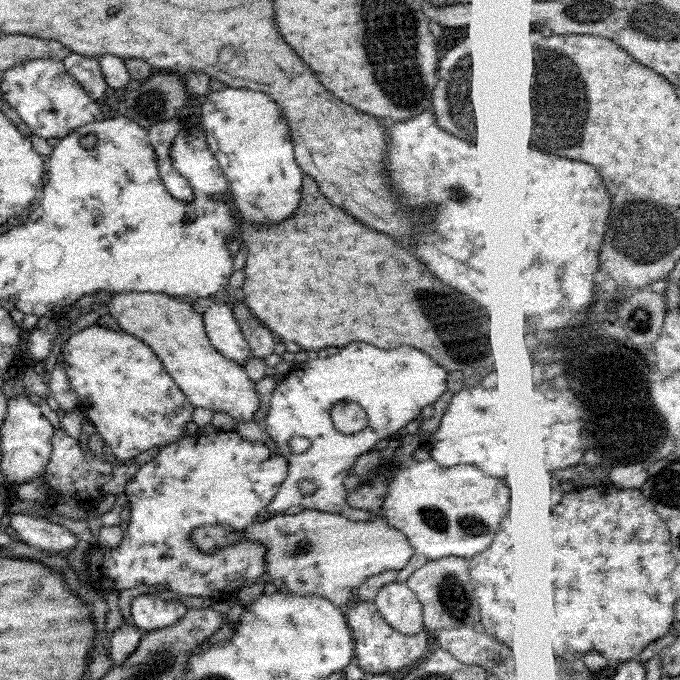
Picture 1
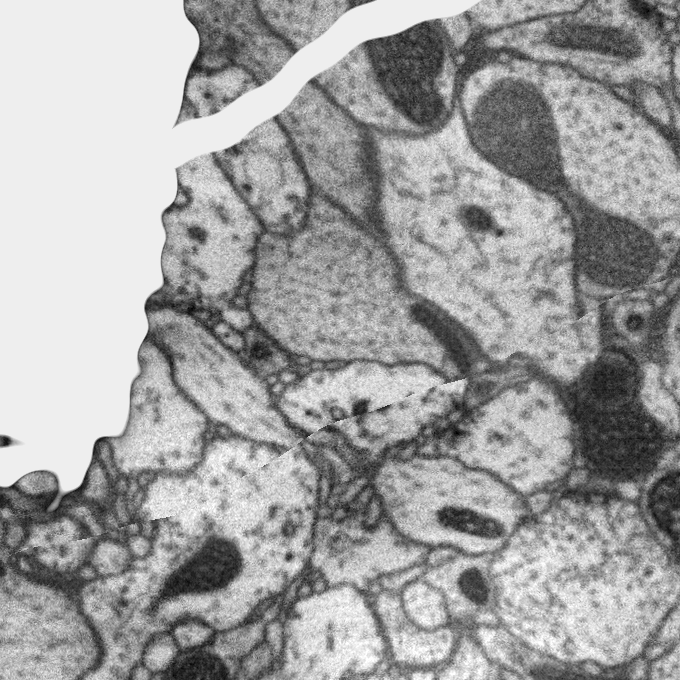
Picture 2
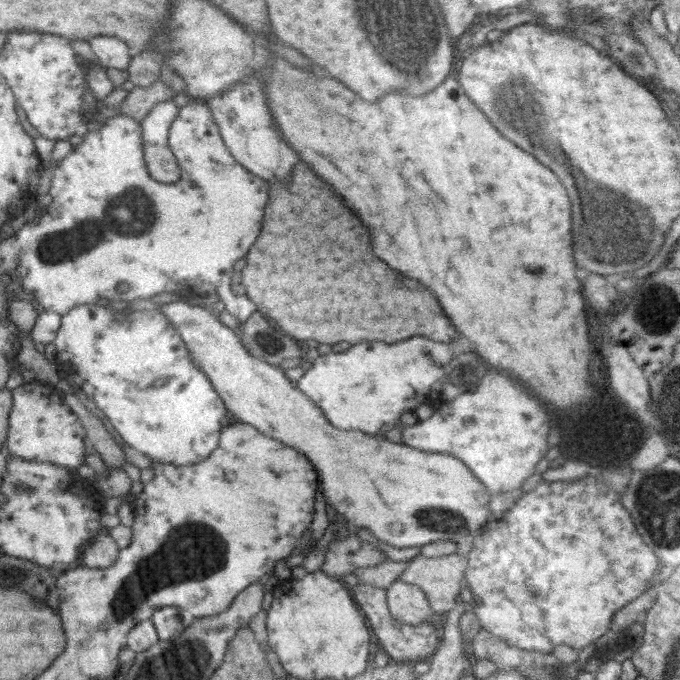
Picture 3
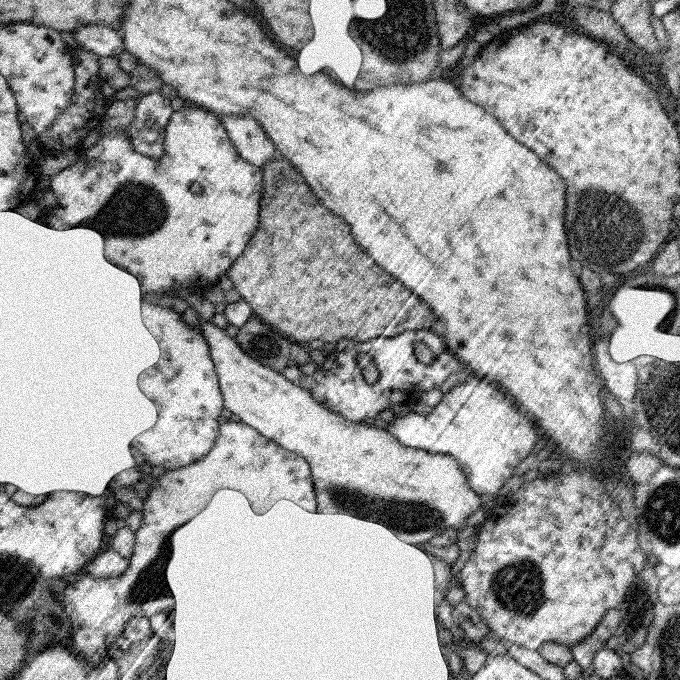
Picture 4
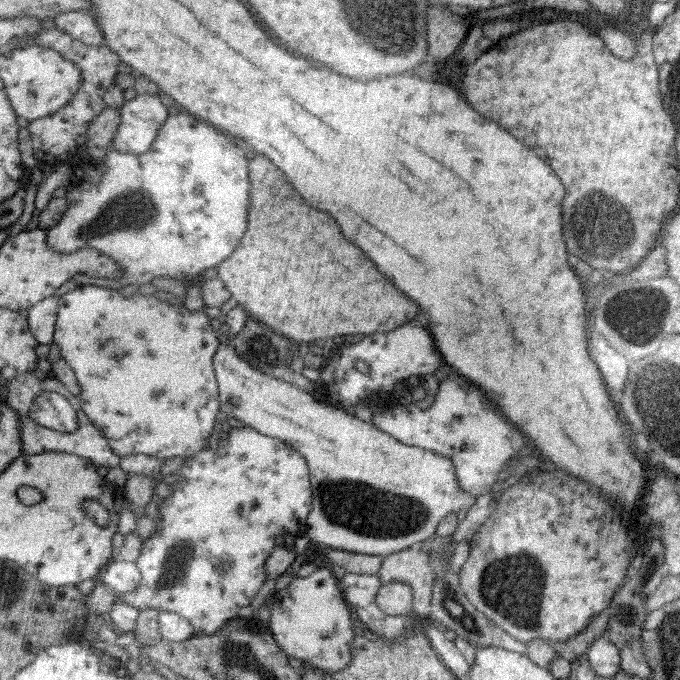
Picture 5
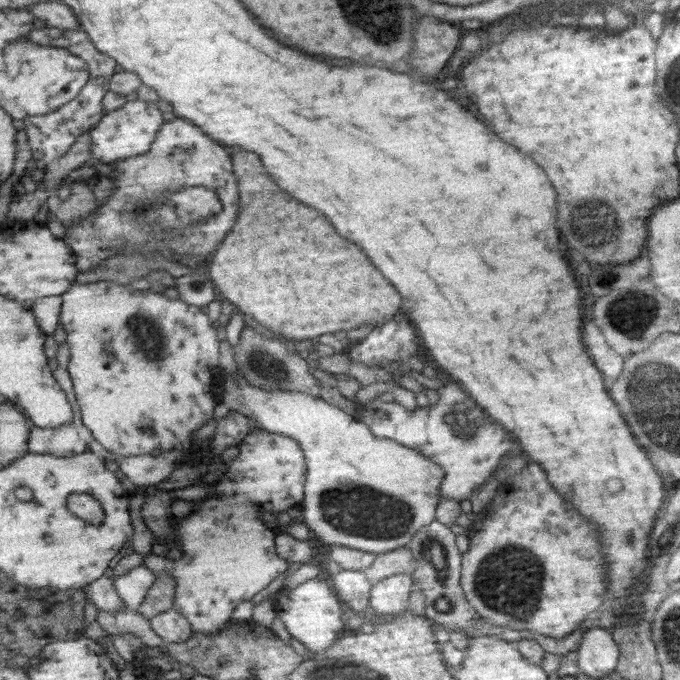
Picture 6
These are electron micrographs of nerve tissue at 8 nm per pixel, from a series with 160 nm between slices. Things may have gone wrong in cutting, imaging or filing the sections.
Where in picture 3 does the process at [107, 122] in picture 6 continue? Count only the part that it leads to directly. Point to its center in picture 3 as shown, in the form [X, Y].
[162, 165]

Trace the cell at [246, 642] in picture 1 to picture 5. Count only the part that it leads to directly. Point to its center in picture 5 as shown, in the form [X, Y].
[310, 619]

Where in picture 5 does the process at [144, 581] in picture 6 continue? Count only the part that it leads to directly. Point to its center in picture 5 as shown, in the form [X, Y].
[121, 577]

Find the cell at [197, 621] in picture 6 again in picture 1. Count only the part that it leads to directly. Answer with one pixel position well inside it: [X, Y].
[216, 480]

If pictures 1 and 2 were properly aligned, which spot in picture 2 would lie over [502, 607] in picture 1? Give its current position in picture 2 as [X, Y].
[534, 612]

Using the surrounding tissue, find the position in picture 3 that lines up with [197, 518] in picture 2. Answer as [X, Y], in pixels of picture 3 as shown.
[179, 508]

